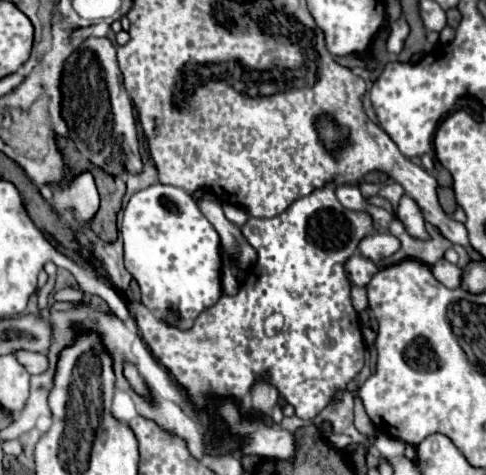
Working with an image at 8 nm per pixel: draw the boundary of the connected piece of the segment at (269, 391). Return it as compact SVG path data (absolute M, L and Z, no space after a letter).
M257 378L257 382L251 388L251 408L261 414L269 414L271 408L277 404L279 392L269 384L265 378Z

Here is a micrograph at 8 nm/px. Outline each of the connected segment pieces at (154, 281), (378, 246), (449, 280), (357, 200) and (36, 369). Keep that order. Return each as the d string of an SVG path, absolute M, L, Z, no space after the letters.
M155 184L137 192L125 212L121 224L125 268L141 286L141 304L153 314L165 316L169 308L175 308L181 322L193 322L205 308L213 306L221 298L221 242L213 224L199 210L197 200L183 188L169 184Z
M375 232L373 236L363 238L359 244L361 254L373 262L381 262L393 256L399 248L401 248L399 238L395 238L393 234L383 234L383 232Z
M439 260L437 264L431 266L435 278L445 284L447 288L459 288L461 284L461 276L463 276L463 270L457 266L457 264L449 264L447 260Z
M343 184L343 186L337 186L335 188L335 196L337 196L337 200L345 206L345 208L349 208L349 210L361 210L363 206L365 206L365 202L363 202L363 196L361 196L361 192L359 192L359 188L357 186L349 186L349 184Z
M19 350L17 360L27 368L29 374L41 374L49 368L49 360L45 354L37 354L37 352L27 352L27 350Z

